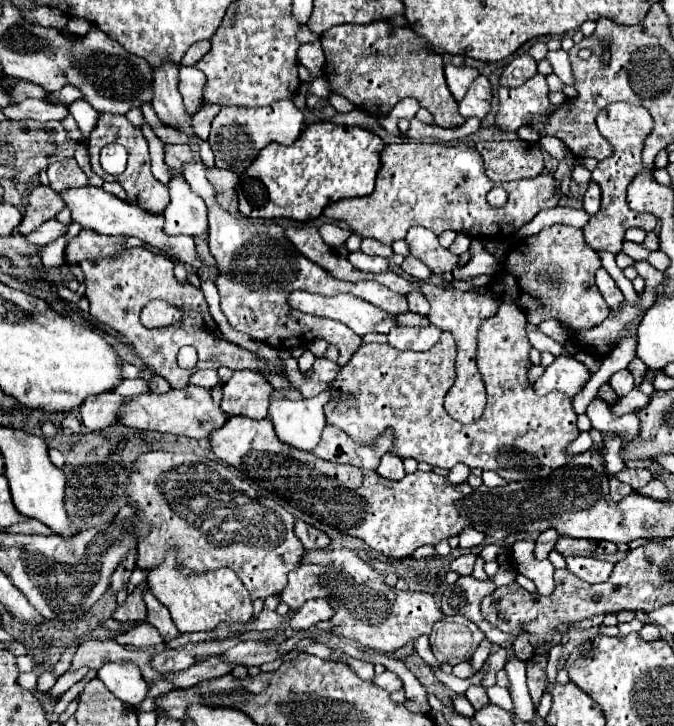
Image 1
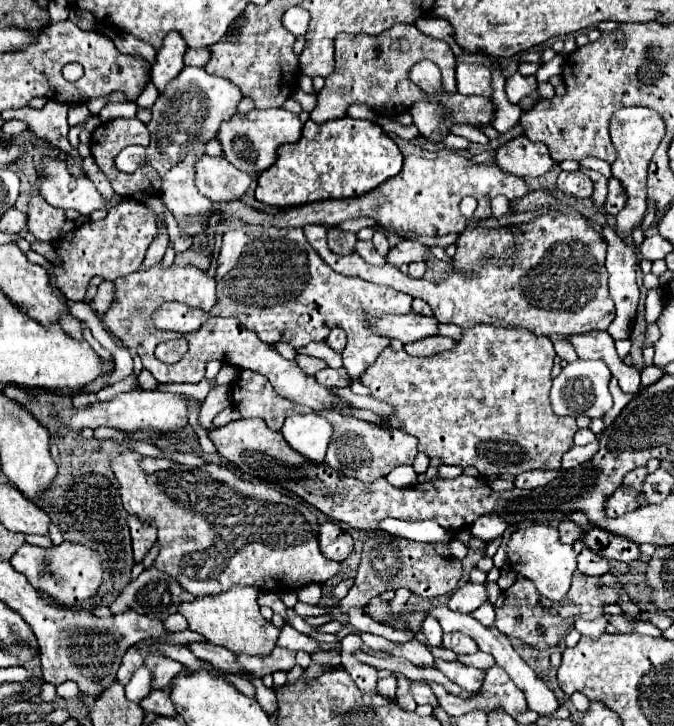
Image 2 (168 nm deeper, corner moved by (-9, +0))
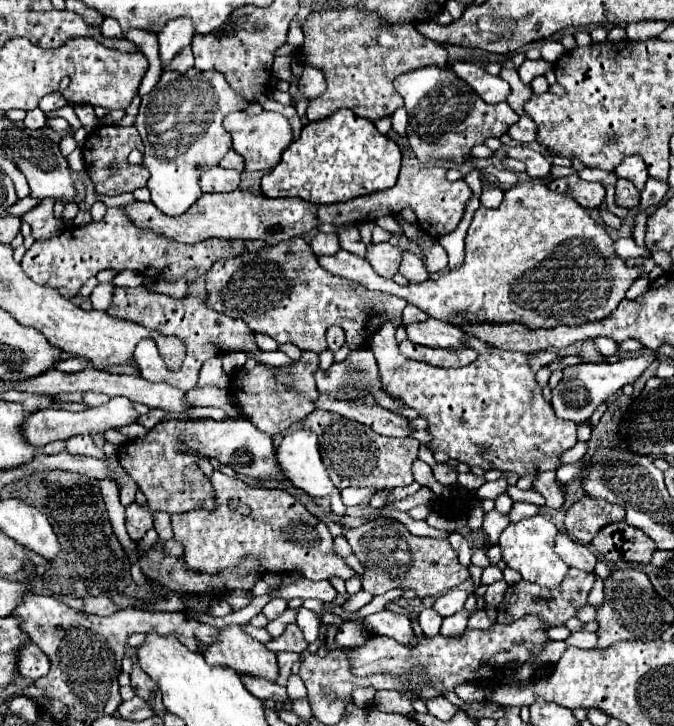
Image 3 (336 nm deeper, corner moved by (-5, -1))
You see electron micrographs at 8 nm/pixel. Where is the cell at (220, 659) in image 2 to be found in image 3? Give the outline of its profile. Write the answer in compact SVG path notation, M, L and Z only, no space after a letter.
M243 675L241 681L249 689L249 693L253 693L255 697L259 697L261 701L267 701L267 699L273 699L275 703L287 703L287 701L291 701L289 695L287 695L287 689L281 687L281 685L277 685L277 683L269 683L265 679L247 677L247 675Z

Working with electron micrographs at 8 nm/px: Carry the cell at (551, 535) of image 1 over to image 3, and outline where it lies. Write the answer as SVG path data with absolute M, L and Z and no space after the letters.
M589 495L581 497L567 509L565 527L567 535L579 543L591 543L599 529L609 523L625 519L625 509L603 499L593 499Z

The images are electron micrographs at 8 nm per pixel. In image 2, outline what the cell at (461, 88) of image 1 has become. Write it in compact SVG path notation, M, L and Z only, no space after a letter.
M457 64L457 92L471 96L491 94L491 72L483 64Z

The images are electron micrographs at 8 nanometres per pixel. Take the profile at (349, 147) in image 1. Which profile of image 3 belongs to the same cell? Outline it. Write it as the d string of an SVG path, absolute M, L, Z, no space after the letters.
M341 109L335 111L331 117L305 125L301 137L285 149L281 163L267 175L263 175L261 189L267 197L299 197L309 203L341 203L393 187L399 169L401 169L401 149L397 147L397 143L391 141L387 135L379 133L371 121L357 117L351 109Z

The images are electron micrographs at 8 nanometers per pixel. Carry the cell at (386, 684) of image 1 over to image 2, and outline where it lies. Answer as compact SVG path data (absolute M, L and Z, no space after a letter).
M407 680L409 682L409 690L411 690L411 696L417 704L431 704L431 706L437 706L437 698L433 694L433 690L425 684L425 682L413 682L413 680Z

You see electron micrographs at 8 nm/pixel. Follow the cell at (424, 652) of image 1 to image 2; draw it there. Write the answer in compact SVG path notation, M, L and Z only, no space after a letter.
M431 616L425 618L421 630L423 630L423 634L425 634L425 644L427 644L427 646L441 646L441 636L443 636L443 632L441 632L441 626L439 626L439 622L437 622L435 618L431 618Z

